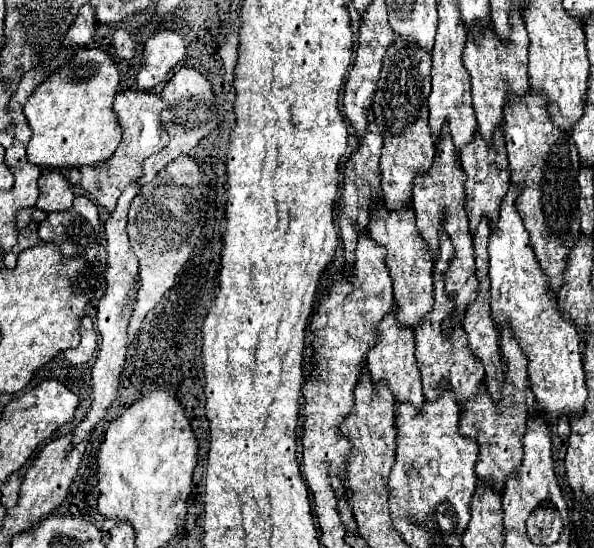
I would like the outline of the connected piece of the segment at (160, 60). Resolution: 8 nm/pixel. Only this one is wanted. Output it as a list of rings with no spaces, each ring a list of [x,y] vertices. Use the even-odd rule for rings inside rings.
[[[160,30],[146,40],[144,46],[144,64],[136,76],[136,84],[142,90],[152,90],[162,84],[168,72],[184,58],[186,48],[182,38],[176,32]]]

